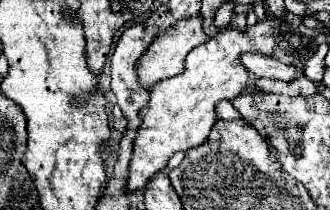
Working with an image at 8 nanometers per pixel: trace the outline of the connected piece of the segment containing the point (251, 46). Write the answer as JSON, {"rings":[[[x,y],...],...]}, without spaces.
{"rings":[[[271,16],[263,22],[257,22],[253,28],[247,28],[245,32],[225,28],[215,38],[207,40],[187,54],[183,74],[161,80],[149,90],[149,104],[141,108],[141,124],[133,138],[133,156],[127,170],[127,192],[145,190],[153,174],[161,172],[175,152],[189,150],[205,142],[215,124],[215,104],[219,100],[233,100],[247,88],[249,74],[247,70],[243,70],[239,54],[257,52],[271,56],[277,48],[277,42],[273,38],[273,32],[277,28],[281,28],[281,20],[275,20]]]}

